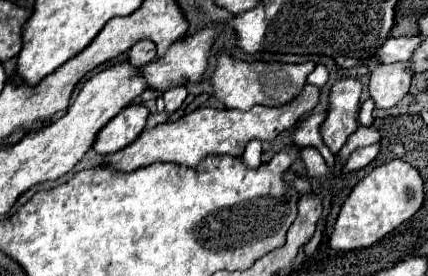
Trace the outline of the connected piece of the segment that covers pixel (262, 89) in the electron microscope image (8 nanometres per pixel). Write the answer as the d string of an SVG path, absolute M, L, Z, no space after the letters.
M225 53L217 57L217 69L211 79L215 85L215 95L219 101L225 103L229 109L247 111L253 105L269 105L269 107L281 107L291 103L295 97L301 95L303 87L307 85L309 73L315 69L315 63L307 61L301 65L287 65L281 67L279 63L263 63L263 61L239 61Z

